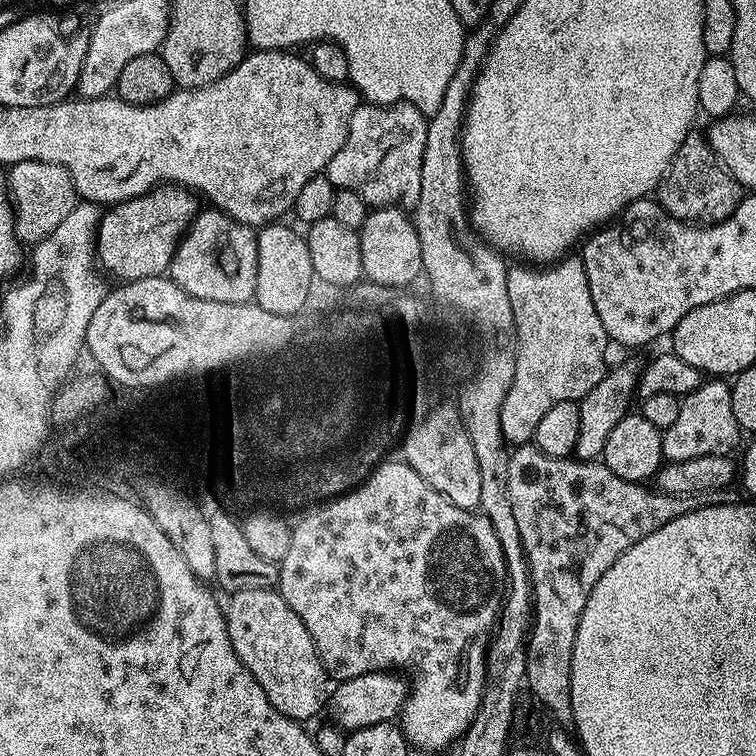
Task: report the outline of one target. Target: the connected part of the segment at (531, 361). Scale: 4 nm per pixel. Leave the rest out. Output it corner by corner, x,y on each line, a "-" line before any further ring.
569,254
553,263
545,272
531,272
528,268
508,268
508,293
510,310
514,310
514,351
516,365
506,402
502,402
502,434
509,445
519,446
529,443
536,435
538,422
550,411
550,406
558,402
583,400
598,382
602,382
610,367
608,348
610,341
602,318
590,298
590,282
586,282
584,261
579,255

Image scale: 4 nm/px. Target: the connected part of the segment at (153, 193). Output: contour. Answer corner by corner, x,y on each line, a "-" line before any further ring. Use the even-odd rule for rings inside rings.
162,184
159,188
152,188
138,198
130,198
121,204
111,205
101,215
100,229
96,231
95,253
99,267
109,277
117,276
117,281
120,282
165,275
171,269
172,255
176,253
180,239
183,238
196,216
198,211
196,200
198,201
197,193
187,188
175,184

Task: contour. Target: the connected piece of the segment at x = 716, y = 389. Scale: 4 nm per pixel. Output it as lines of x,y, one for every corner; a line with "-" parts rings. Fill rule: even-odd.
705,379
690,395
680,401
678,418
674,426
663,429
662,450
664,460
689,460
702,458
706,454
729,455
732,447
742,437
742,430
734,418
732,389
723,379

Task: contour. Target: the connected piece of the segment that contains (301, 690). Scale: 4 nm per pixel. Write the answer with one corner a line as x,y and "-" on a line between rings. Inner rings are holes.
276,588
238,590
226,600
226,619
234,654
254,674
258,686
270,702
291,720
308,722
311,716
325,711
330,696
330,677
318,658
310,630
290,610

